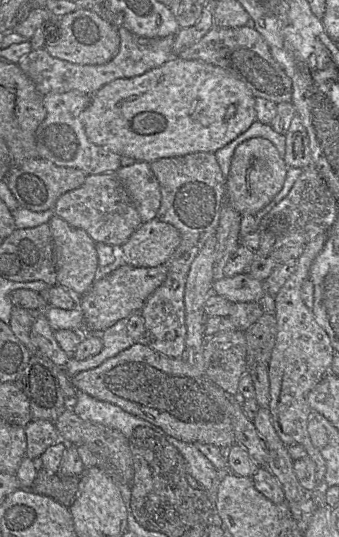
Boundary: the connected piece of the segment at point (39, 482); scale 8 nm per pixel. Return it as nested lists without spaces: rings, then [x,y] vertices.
[[[42,468],[37,471],[30,491],[48,496],[69,508],[76,500],[78,487],[78,476],[62,476],[59,473],[52,474]]]

